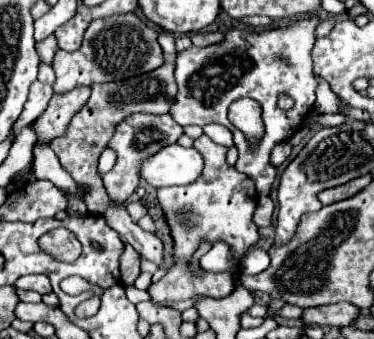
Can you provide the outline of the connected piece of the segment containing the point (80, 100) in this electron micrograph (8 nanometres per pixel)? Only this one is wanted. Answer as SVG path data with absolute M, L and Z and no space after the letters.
M74 87L68 93L52 95L46 111L30 125L36 133L36 145L48 145L52 139L64 135L68 121L84 107L90 97L90 87Z

